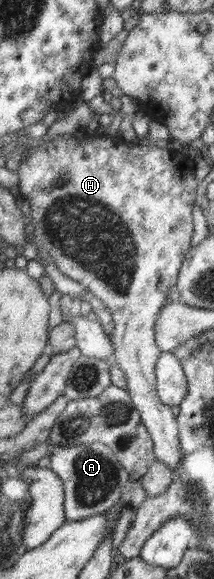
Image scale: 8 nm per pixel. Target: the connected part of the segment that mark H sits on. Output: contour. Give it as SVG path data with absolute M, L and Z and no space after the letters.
M149 120L149 131L146 135L146 140L140 141L135 139L133 141L127 140L127 143L117 136L117 139L102 139L93 138L89 141L79 141L74 134L64 134L61 136L47 137L43 140L43 144L39 147L33 147L33 151L29 152L29 156L21 161L16 173L19 176L19 183L17 184L17 194L20 195L24 201L30 205L31 217L33 217L35 231L31 234L35 237L33 242L38 249L38 257L51 259L59 271L79 283L83 288L87 289L93 296L97 297L107 307L108 312L111 313L111 321L113 323L113 334L110 337L111 345L113 347L112 362L117 364L124 372L128 381L127 391L131 396L131 403L139 411L141 415L141 422L150 433L151 439L154 443L154 456L157 460L162 461L172 471L176 471L176 467L180 464L182 453L179 445L178 424L176 416L173 415L172 410L166 404L159 400L156 390L156 363L160 356L159 347L155 343L155 327L156 322L161 313L161 309L169 302L168 295L172 289L175 288L178 281L178 275L183 260L191 247L191 237L193 235L193 218L191 212L195 209L195 194L198 186L197 180L194 178L194 160L183 154L181 151L171 150L167 148L159 148L155 145L158 139L168 139L170 134L165 125L157 120Z

